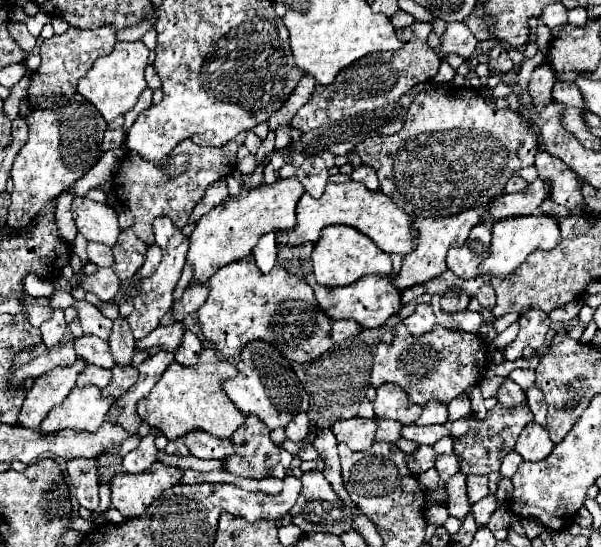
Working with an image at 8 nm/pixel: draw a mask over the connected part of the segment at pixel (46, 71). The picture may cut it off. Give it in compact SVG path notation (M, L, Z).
M105 25L95 31L83 31L79 27L69 27L63 35L53 35L51 39L41 43L39 55L41 65L31 75L31 85L27 89L27 99L31 103L31 109L49 109L55 105L55 101L61 95L73 95L77 93L77 81L91 69L97 57L109 55L115 47L115 29Z

